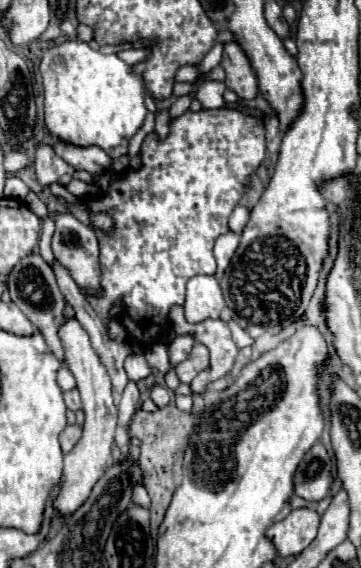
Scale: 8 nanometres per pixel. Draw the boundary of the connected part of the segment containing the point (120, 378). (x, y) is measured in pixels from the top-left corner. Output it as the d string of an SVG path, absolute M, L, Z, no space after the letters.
M54 262L54 274L56 274L56 280L58 280L60 292L64 294L64 298L66 298L66 300L72 304L72 308L76 310L76 320L78 320L80 326L84 326L84 330L88 332L90 342L92 342L92 348L96 350L100 362L106 366L106 370L108 370L108 374L110 374L110 378L112 378L112 392L114 392L116 396L120 396L120 394L124 392L126 384L128 384L128 376L126 376L126 370L124 370L124 358L126 358L128 354L132 354L130 346L128 346L128 344L118 344L118 342L114 342L114 340L108 336L108 330L106 330L106 324L102 322L102 318L98 318L98 314L92 310L92 306L88 304L88 300L80 294L78 286L76 286L76 282L72 280L72 276L68 274L68 270L62 268L58 262Z

